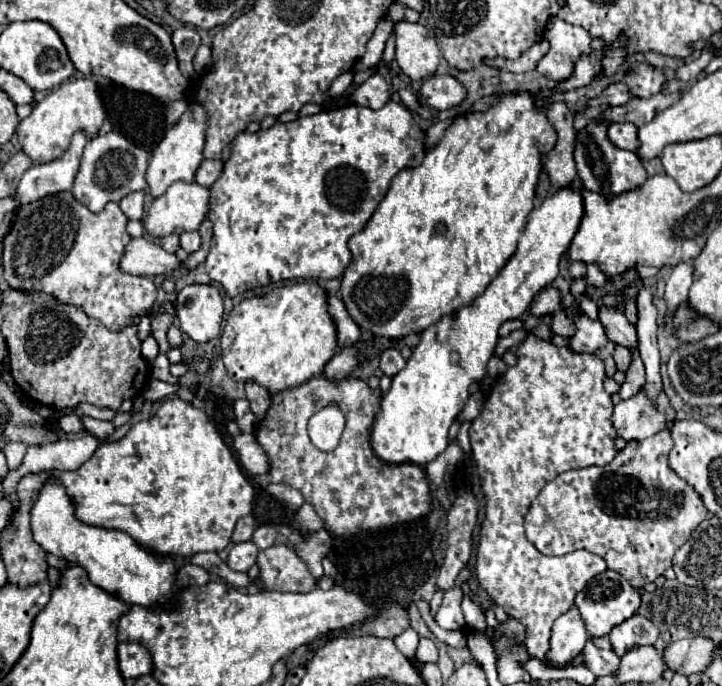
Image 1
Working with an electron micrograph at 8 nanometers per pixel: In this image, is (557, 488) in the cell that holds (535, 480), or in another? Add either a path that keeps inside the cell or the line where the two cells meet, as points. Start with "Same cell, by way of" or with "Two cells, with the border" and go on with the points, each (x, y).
Two cells, with the border (526, 535), (525, 527), (523, 526), (524, 517), (530, 510), (530, 505), (534, 502), (534, 499), (546, 486), (546, 483), (572, 469), (607, 465)

